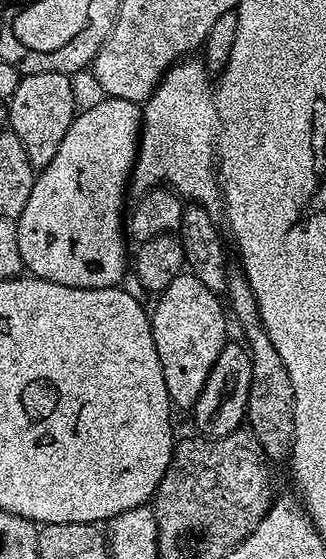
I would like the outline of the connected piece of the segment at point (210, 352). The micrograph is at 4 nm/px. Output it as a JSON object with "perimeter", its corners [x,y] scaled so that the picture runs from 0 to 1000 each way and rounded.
{"perimeter":[[[577,485],[525,501],[479,538],[482,547],[463,553],[463,572],[475,628],[488,628],[488,649],[500,657],[500,685],[512,685],[521,719],[546,733],[580,735],[610,714],[647,660],[693,617],[696,553],[669,526],[635,521],[635,513]]]}

